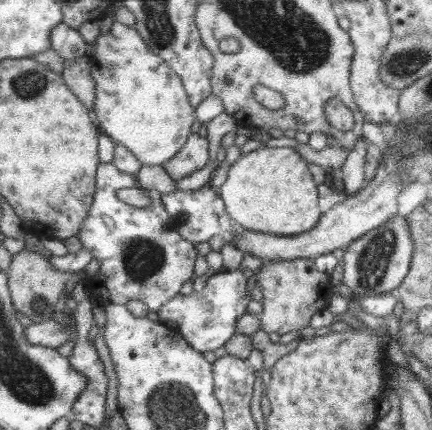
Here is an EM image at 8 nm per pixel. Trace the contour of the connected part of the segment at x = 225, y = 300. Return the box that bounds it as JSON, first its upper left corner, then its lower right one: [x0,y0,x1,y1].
[157,270,251,352]

